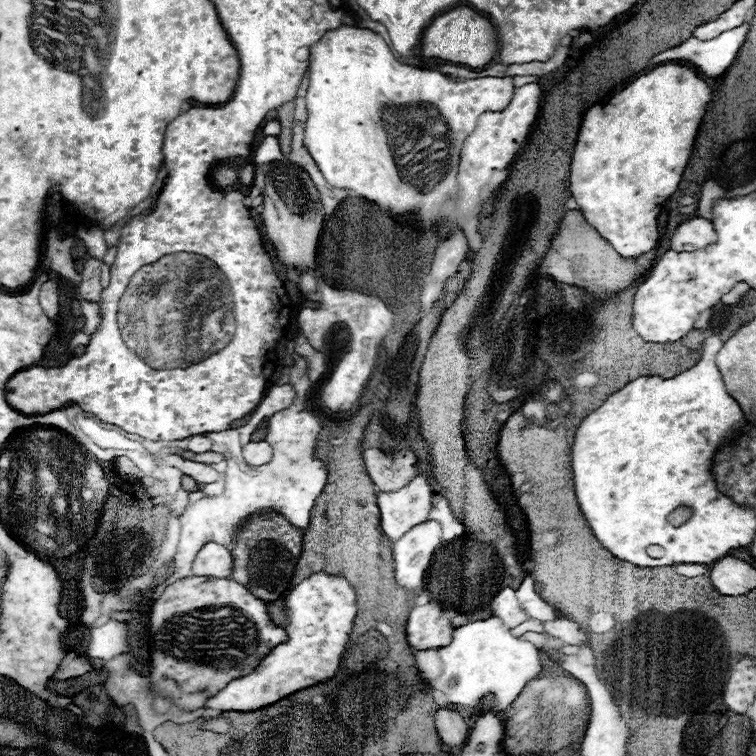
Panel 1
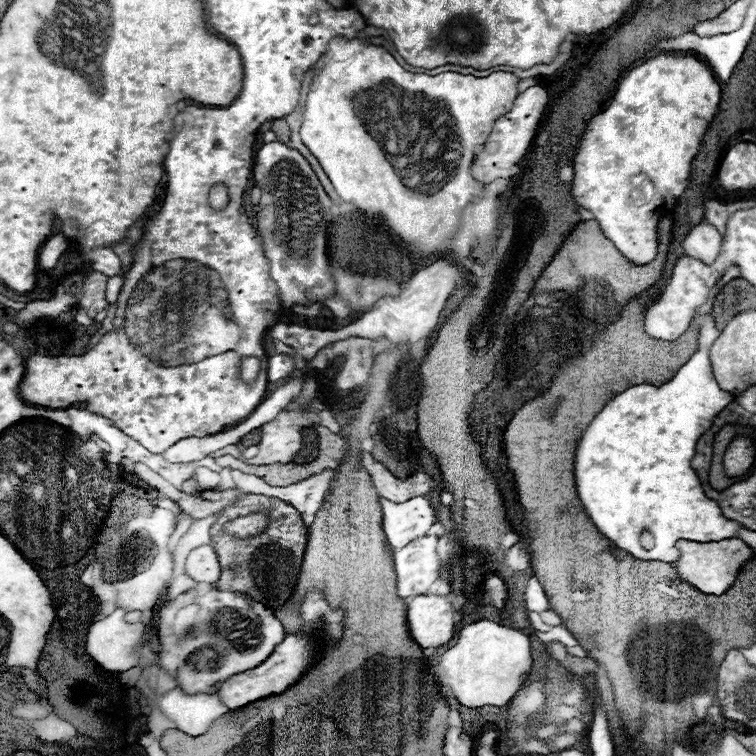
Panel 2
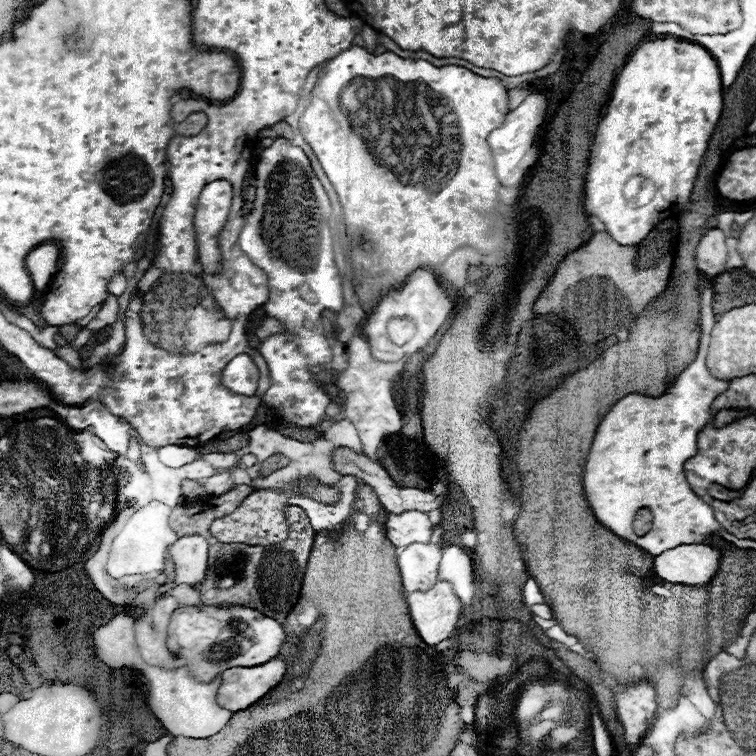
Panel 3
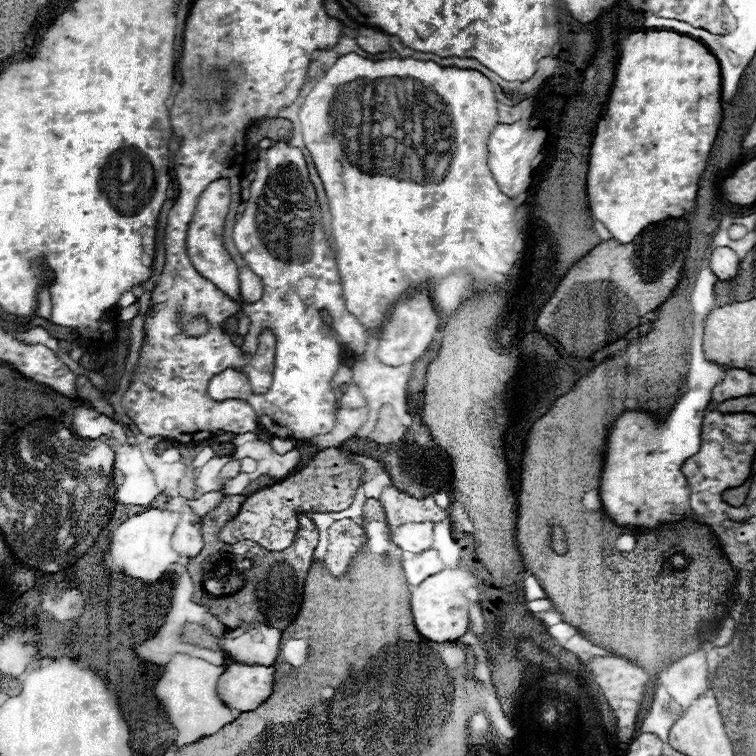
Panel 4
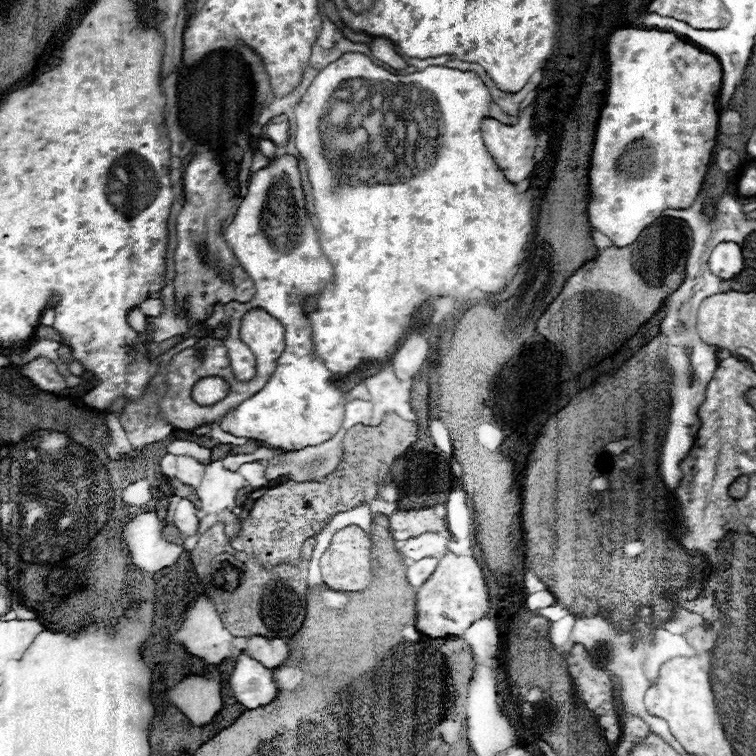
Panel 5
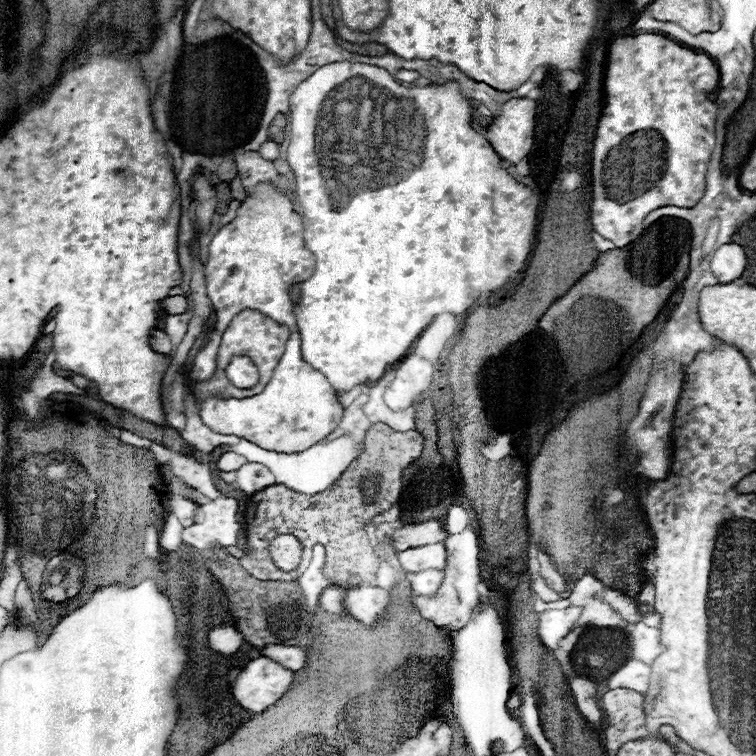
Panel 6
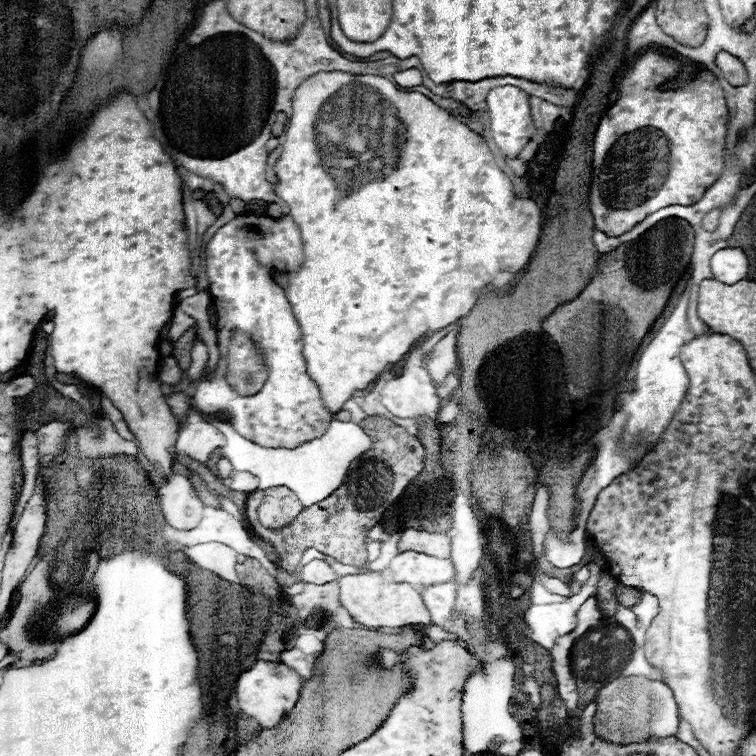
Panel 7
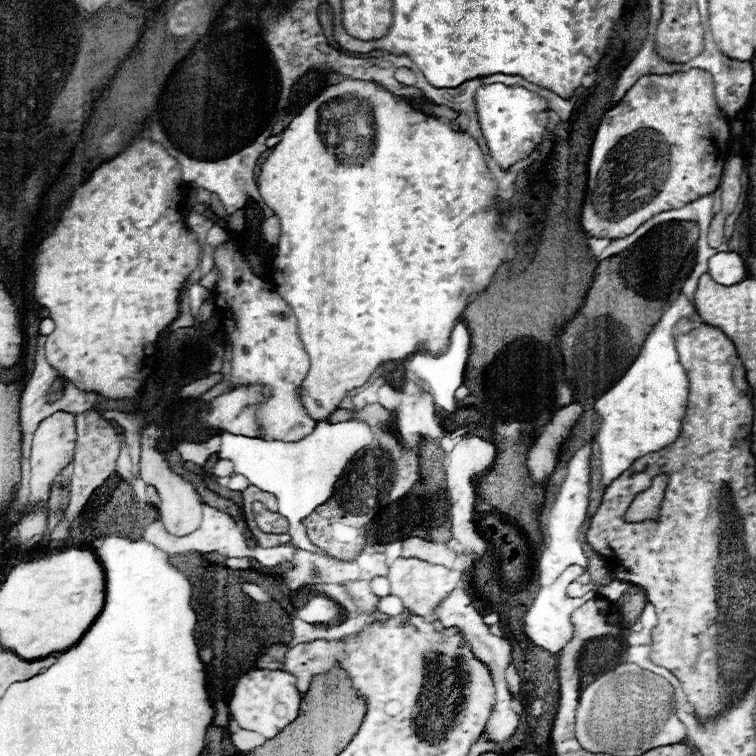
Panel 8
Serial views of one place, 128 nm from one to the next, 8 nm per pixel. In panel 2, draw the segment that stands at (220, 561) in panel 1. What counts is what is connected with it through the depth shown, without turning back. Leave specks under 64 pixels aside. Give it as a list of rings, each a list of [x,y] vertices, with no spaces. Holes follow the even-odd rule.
[[[202,544],[188,554],[186,574],[196,582],[210,582],[210,584],[214,584],[220,578],[218,556],[210,544]]]

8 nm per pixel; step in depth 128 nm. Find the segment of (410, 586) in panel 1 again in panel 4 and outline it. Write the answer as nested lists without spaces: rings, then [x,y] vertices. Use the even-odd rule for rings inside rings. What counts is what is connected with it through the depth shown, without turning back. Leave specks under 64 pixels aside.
[[[426,550],[422,554],[416,554],[414,558],[408,558],[402,562],[404,566],[404,574],[408,584],[414,588],[416,584],[420,584],[422,580],[426,580],[428,576],[436,574],[442,570],[442,562],[436,554],[436,550]]]

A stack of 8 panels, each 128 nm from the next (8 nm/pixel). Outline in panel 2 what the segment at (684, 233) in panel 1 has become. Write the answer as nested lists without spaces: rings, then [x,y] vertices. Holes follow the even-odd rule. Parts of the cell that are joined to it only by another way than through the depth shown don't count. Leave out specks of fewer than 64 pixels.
[[[698,224],[696,228],[692,228],[688,232],[688,236],[682,242],[682,248],[688,256],[692,256],[704,264],[712,264],[720,256],[722,236],[714,226]]]

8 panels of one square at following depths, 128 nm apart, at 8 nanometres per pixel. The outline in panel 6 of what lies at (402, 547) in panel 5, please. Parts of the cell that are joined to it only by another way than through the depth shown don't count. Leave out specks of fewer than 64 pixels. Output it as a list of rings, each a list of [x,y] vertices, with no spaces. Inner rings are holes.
[[[424,546],[424,548],[408,548],[404,552],[398,552],[398,562],[406,574],[414,574],[426,568],[444,568],[444,550],[436,550],[438,546]]]

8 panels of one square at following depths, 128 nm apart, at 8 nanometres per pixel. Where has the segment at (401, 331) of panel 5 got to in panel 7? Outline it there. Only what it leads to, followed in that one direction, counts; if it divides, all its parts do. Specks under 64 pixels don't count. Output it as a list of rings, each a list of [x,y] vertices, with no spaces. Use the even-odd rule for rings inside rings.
[[[346,72],[316,74],[296,90],[292,108],[292,118],[284,128],[282,152],[278,162],[274,164],[274,172],[278,178],[278,182],[274,184],[274,192],[278,198],[284,200],[284,204],[288,206],[288,214],[300,230],[304,262],[298,272],[288,274],[288,284],[284,292],[292,306],[294,318],[302,328],[304,356],[312,356],[312,362],[308,360],[310,378],[318,386],[324,406],[332,414],[336,414],[356,390],[368,388],[368,384],[372,384],[388,364],[400,362],[428,332],[436,332],[440,328],[456,324],[460,318],[466,318],[474,308],[480,290],[492,282],[496,272],[522,270],[538,244],[540,210],[536,202],[516,198],[516,194],[512,192],[510,178],[504,172],[500,172],[488,144],[480,134],[472,132],[468,126],[452,118],[444,108],[436,106],[424,94],[402,92],[396,88],[394,82],[382,76],[362,76]]]

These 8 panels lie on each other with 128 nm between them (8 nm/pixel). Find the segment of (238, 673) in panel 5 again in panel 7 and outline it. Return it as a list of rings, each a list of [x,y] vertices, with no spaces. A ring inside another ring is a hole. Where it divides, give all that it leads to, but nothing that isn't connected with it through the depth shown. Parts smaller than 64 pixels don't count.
[[[258,660],[248,672],[244,672],[238,678],[236,700],[238,700],[238,708],[246,716],[254,718],[260,724],[260,728],[274,728],[286,714],[290,714],[290,710],[300,698],[300,690],[302,690],[300,676],[294,670],[290,670],[286,664],[282,662],[268,664]]]

